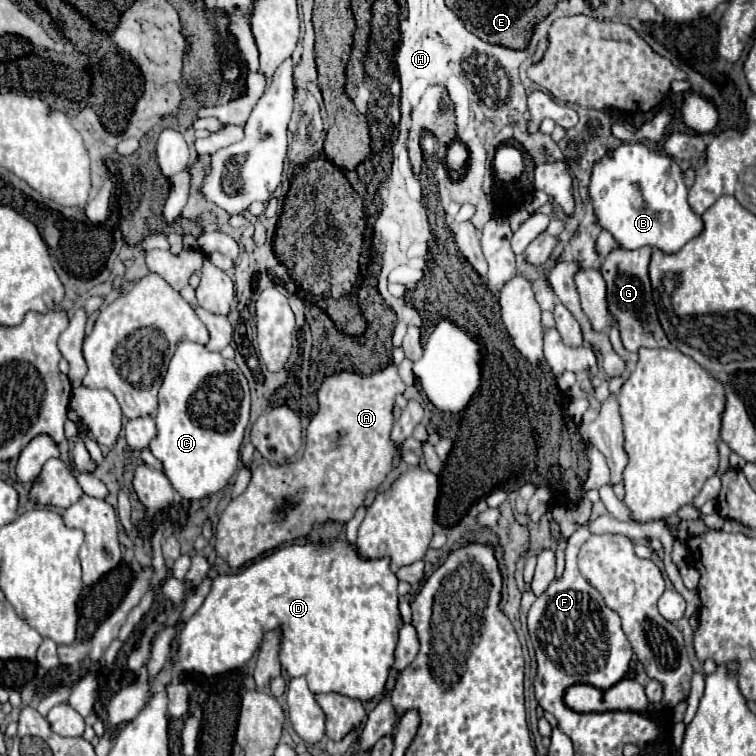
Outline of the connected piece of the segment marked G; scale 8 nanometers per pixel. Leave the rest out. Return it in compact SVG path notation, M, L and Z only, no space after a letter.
M615 248L609 256L605 256L601 264L601 274L607 282L607 310L611 314L611 320L617 322L621 342L629 352L637 352L639 348L671 346L659 324L657 308L653 304L653 292L647 272L649 258L651 258L651 248L639 248L635 252L623 252L623 248Z

